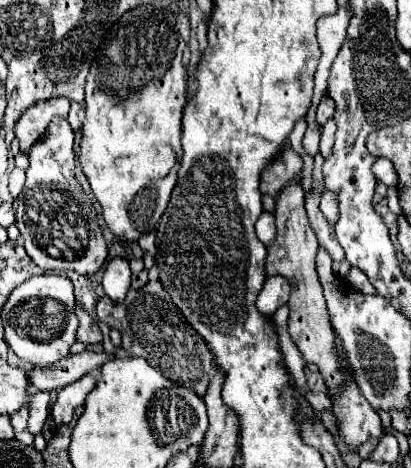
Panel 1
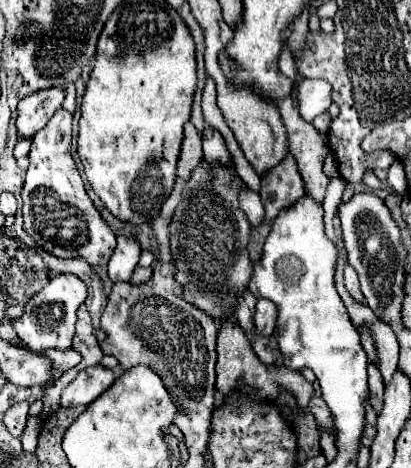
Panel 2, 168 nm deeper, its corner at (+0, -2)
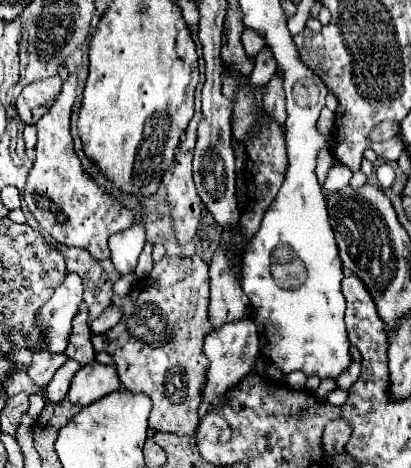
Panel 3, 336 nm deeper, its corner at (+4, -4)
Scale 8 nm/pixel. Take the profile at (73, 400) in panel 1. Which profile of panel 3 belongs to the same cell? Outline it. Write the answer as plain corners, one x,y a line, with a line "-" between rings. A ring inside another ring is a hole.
92,362
92,364
86,364
84,368
80,368
76,372
76,376
72,378
72,384
68,390
68,400
72,404
88,406
94,400
100,400
102,396
108,396
120,388
122,388
122,384
120,384
120,378
118,378
114,366

